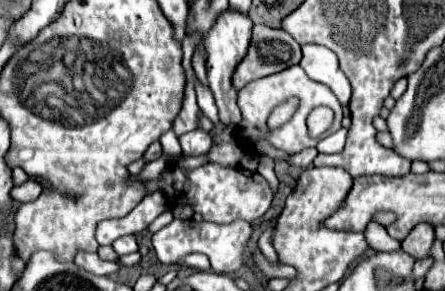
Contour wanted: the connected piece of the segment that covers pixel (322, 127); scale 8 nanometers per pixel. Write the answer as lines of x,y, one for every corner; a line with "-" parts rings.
328,107
312,109
308,115
308,121
306,121
310,137
320,137
324,131
328,131
332,125
332,119
334,119
332,109
328,109

